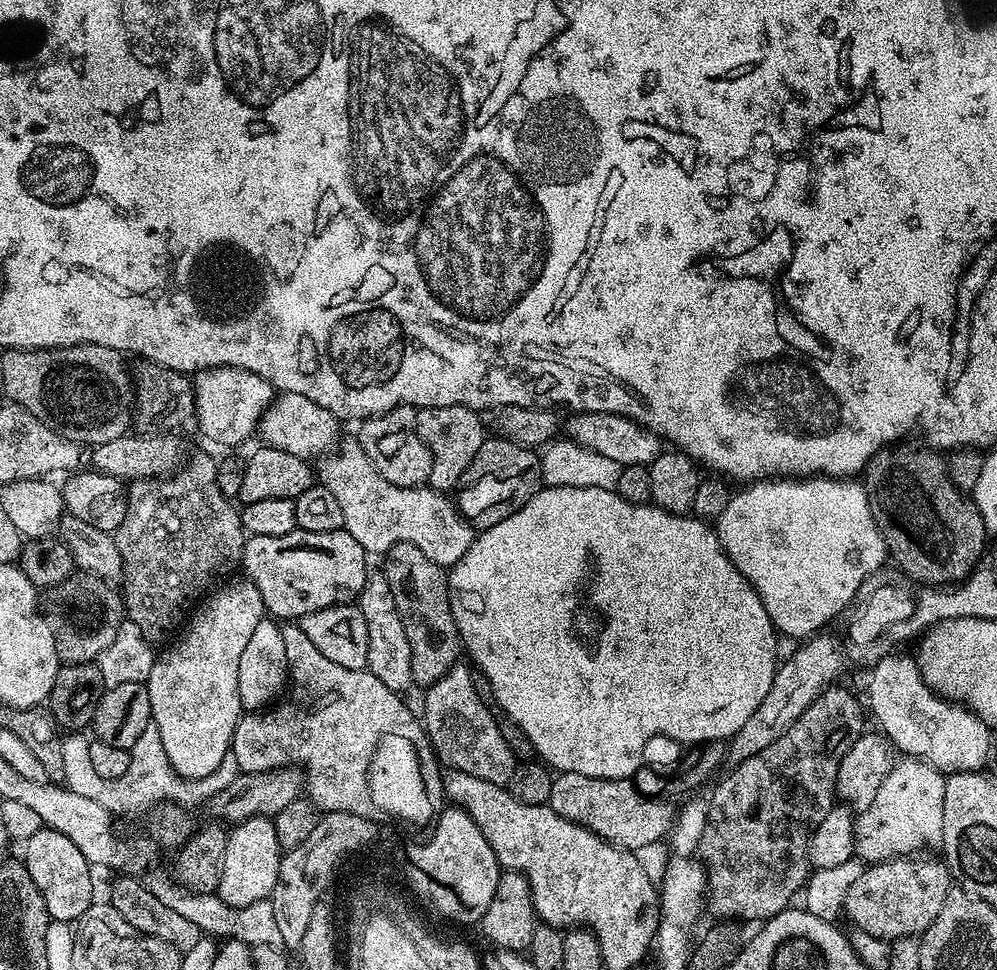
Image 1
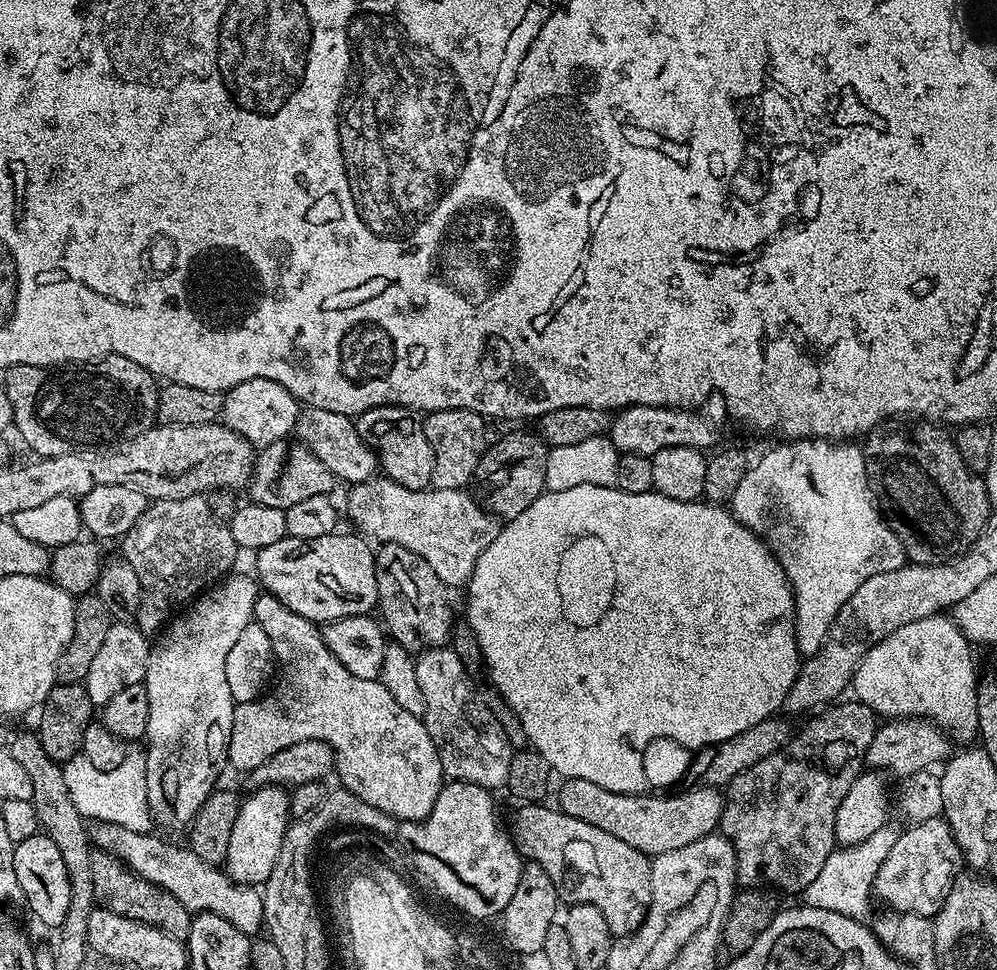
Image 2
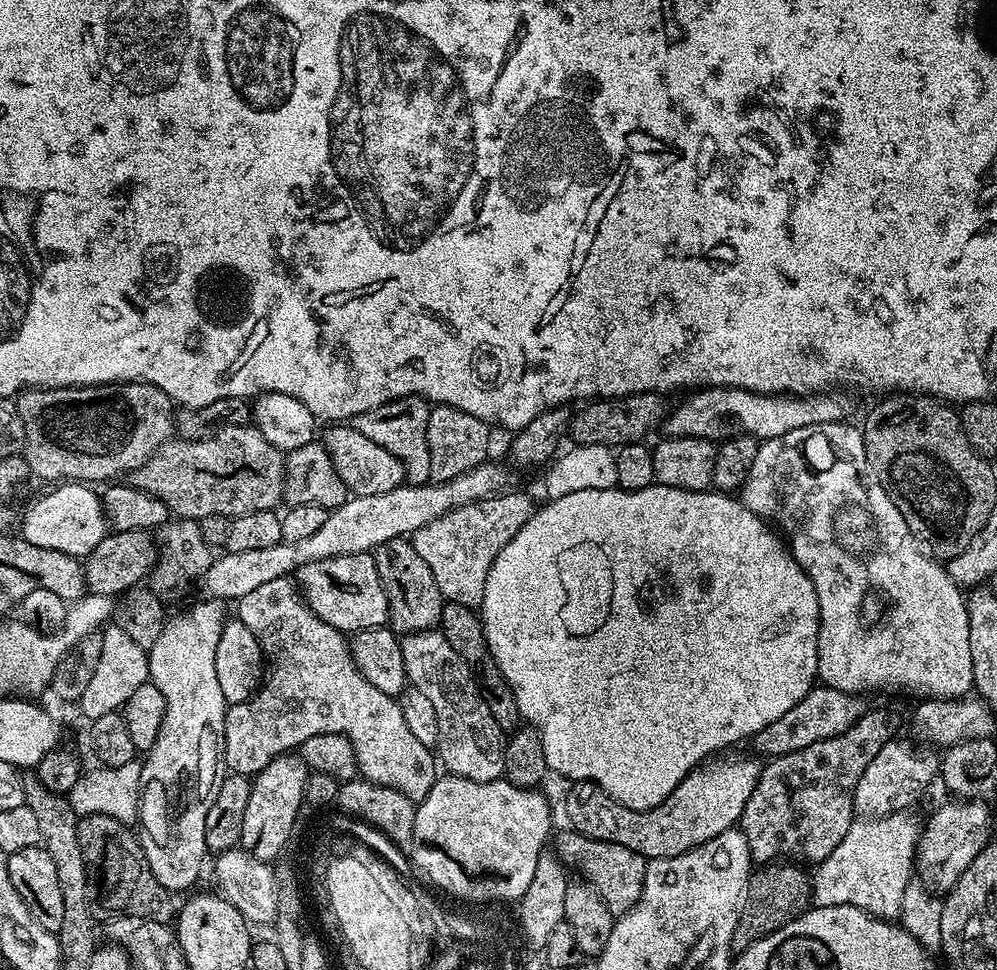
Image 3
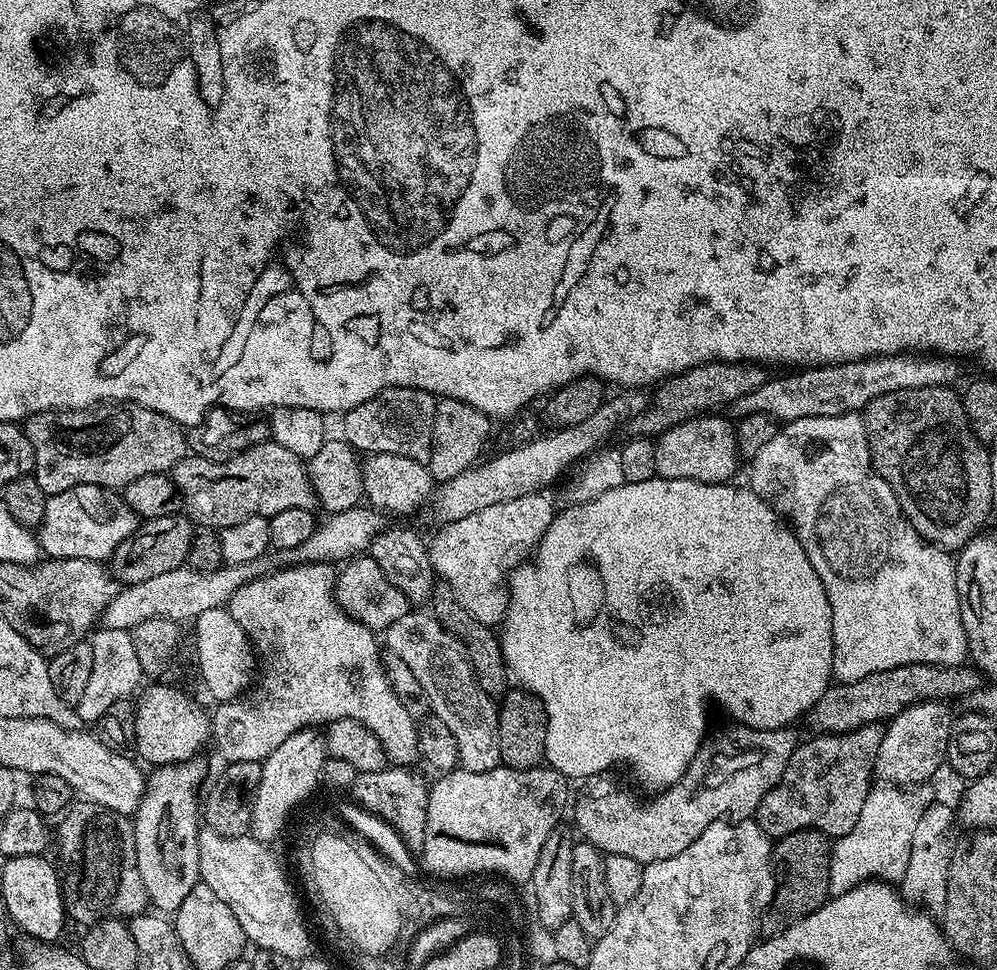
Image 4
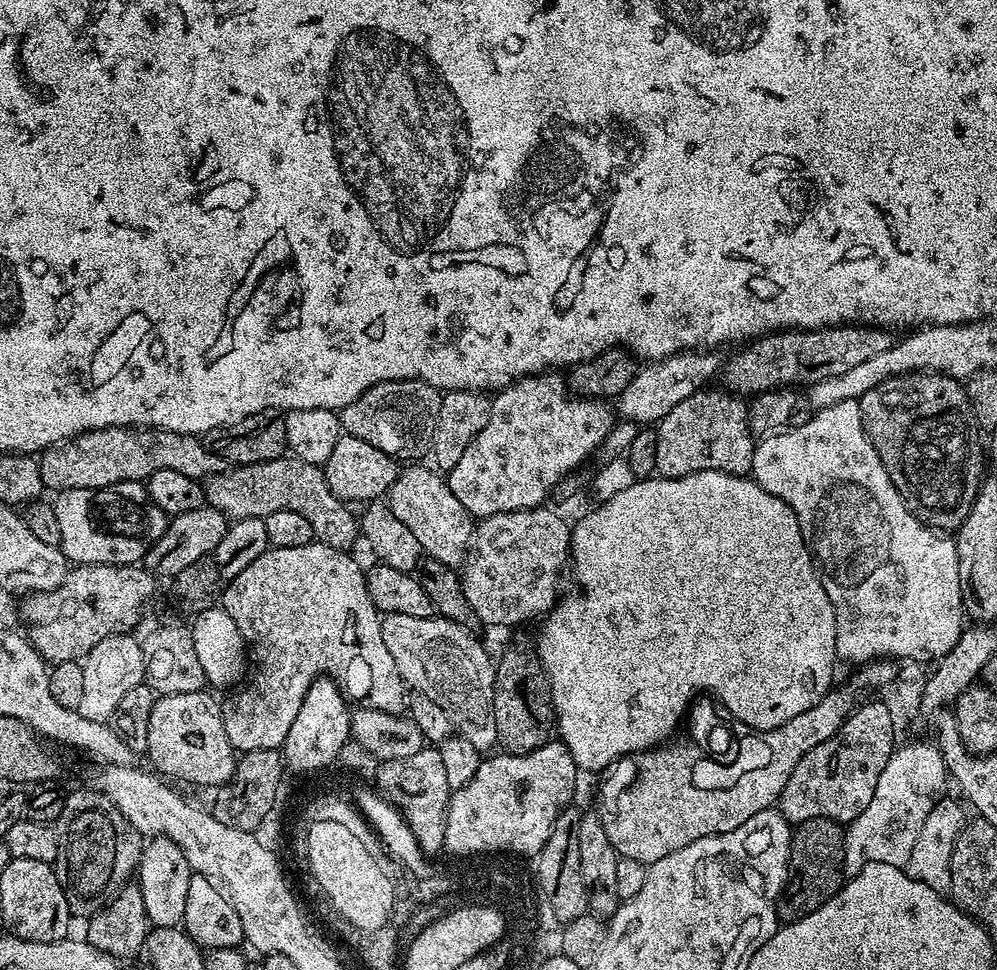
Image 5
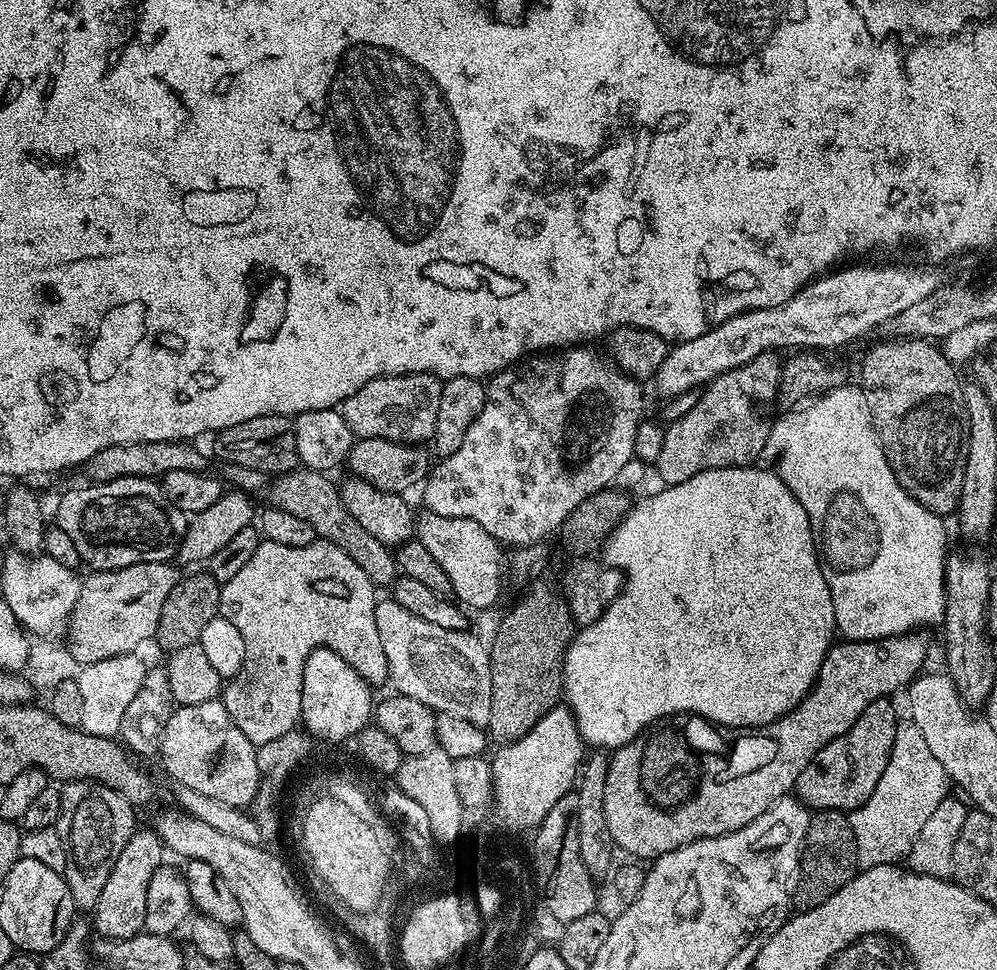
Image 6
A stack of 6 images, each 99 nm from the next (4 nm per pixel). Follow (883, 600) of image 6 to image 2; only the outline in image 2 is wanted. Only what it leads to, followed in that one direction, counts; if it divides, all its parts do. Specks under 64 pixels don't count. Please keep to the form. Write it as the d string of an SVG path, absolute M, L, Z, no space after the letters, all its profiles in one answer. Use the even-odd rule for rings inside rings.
M790 440L776 442L760 461L749 463L746 478L738 482L730 501L732 517L767 544L776 556L796 598L796 645L801 657L815 655L854 588L880 571L898 570L906 564L904 547L894 534L872 491L863 451L852 442ZM951 615L924 616L902 625L870 649L853 675L850 688L852 692L856 691L855 699L859 703L870 706L881 717L923 718L951 734L957 741L972 742L978 736L978 671L976 672L976 660L972 657L972 651L973 645L952 621Z

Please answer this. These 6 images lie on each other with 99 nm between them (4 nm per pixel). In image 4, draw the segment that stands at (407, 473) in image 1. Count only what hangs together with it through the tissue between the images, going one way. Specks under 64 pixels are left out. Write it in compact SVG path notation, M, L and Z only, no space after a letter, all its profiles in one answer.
M387 388L374 398L362 402L362 406L354 406L343 413L340 424L342 438L351 448L360 454L381 452L382 454L402 454L402 458L414 458L427 462L432 449L432 431L434 430L434 414L436 413L437 397L427 390L417 388Z

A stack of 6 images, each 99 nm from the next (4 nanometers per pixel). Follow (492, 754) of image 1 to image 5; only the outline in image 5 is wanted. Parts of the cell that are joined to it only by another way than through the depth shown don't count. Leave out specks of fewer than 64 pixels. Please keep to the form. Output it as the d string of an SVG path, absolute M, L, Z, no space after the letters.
M387 614L380 625L386 650L394 657L394 666L398 666L398 674L405 685L442 706L453 729L481 754L491 753L497 747L498 738L498 726L494 726L496 666L493 657L488 657L483 642L475 636L477 633L435 614L422 618Z

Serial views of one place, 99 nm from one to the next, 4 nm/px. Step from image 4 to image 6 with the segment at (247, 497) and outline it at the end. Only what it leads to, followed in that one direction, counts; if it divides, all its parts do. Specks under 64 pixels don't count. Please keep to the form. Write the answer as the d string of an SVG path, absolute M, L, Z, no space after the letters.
M295 470L284 475L277 475L271 481L267 489L267 503L278 510L287 510L297 518L310 522L314 526L317 537L350 554L362 570L366 570L366 578L370 578L377 586L395 585L398 579L398 569L393 549L389 545L378 542L378 538L373 538L359 522L354 519L354 514L346 510L346 506L340 497L340 489L334 483L328 481L329 477L322 472L309 472L307 470Z

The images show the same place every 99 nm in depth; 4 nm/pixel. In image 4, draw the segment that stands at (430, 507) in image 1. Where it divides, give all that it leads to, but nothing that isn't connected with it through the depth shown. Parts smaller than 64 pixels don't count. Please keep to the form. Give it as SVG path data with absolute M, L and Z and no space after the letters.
M535 492L522 498L510 498L510 502L498 502L498 506L486 506L486 510L477 510L466 518L441 523L436 537L430 540L428 557L432 563L432 571L443 583L450 586L450 590L454 590L458 602L462 602L462 606L466 606L466 610L470 610L470 614L474 614L478 622L496 626L503 621L508 609L508 590L502 585L513 568L529 554L535 553L537 544L552 521L554 507L552 508L546 497L547 495Z

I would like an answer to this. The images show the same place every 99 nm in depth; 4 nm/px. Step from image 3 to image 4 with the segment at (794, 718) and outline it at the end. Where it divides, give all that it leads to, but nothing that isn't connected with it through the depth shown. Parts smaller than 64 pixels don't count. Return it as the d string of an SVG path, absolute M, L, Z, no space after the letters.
M968 662L954 668L944 668L940 664L907 664L890 670L878 670L878 674L866 674L866 678L858 678L858 682L833 683L806 713L806 720L816 727L817 733L837 736L867 724L893 720L902 714L902 710L927 700L948 702L951 696L966 698L981 686L981 672Z

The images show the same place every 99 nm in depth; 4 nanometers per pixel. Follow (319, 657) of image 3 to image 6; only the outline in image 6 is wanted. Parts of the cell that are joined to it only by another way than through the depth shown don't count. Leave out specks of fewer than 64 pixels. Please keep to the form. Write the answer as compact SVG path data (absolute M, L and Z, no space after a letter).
M319 538L310 546L278 546L278 542L261 539L250 562L246 562L234 578L220 585L219 615L234 622L234 630L242 634L246 645L244 669L223 685L222 699L234 726L238 726L252 744L259 746L273 741L301 723L302 670L306 658L310 658L316 648L329 648L334 654L342 654L370 686L388 680L386 650L382 650L382 638L378 638L378 622L374 618L376 592L377 585L366 578L366 570L362 570L350 554Z

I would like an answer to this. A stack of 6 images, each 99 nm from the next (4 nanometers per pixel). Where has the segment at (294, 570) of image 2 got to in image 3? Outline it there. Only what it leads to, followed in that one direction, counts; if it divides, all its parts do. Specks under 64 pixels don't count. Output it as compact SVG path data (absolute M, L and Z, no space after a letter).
M372 552L306 562L296 569L294 580L310 610L314 610L322 622L334 626L339 632L355 634L367 628L382 628L389 623L386 590Z

